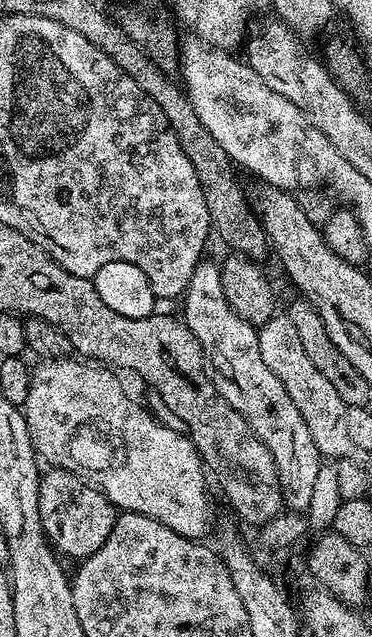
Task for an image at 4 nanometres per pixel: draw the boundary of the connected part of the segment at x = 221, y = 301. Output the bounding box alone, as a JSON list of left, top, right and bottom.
[182,262,321,512]

